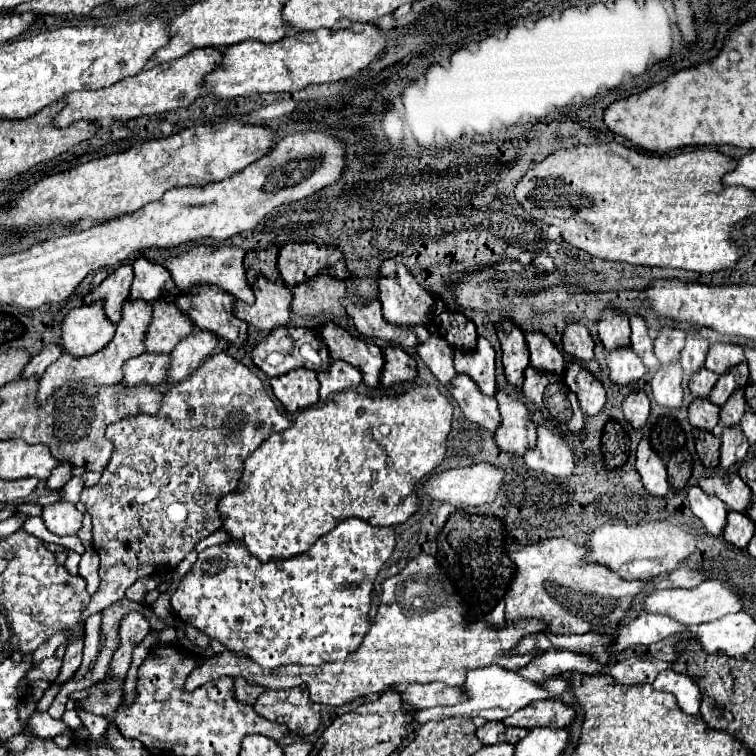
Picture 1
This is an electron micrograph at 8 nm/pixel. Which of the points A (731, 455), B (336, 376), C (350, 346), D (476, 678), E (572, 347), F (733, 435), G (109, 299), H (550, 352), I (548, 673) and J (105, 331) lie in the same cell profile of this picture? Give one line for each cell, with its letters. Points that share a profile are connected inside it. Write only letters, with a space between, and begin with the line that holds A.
A F
B
C
D
E
G
H
I
J

